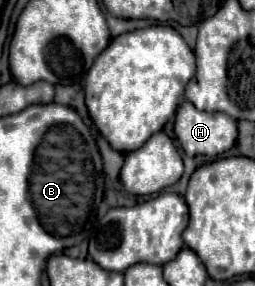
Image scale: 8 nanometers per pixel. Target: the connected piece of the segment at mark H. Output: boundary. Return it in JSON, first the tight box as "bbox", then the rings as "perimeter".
{"bbox":[174,102,236,156],"perimeter":[[[182,102],[176,110],[174,134],[188,156],[220,156],[236,144],[236,120],[222,112],[196,110],[192,102]]]}

